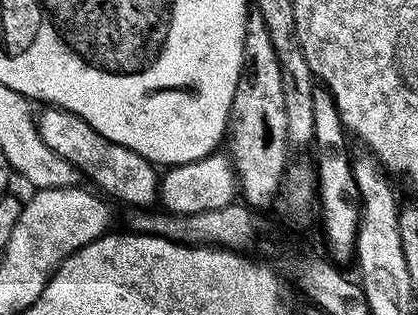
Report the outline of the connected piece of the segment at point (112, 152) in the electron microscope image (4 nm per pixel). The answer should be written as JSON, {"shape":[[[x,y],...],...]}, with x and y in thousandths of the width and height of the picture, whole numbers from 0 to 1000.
{"shape":[[[120,333],[100,346],[105,352],[91,356],[89,381],[93,429],[105,441],[108,460],[144,489],[156,511],[170,514],[201,571],[220,568],[230,581],[225,590],[249,622],[268,635],[287,632],[289,641],[306,644],[304,657],[313,663],[352,663],[378,635],[385,556],[373,521],[337,498],[337,486],[318,486],[318,473],[299,473],[299,460],[261,448],[261,435],[232,422],[222,397],[213,397],[191,365],[179,365],[172,352],[153,352],[146,340]]]}

